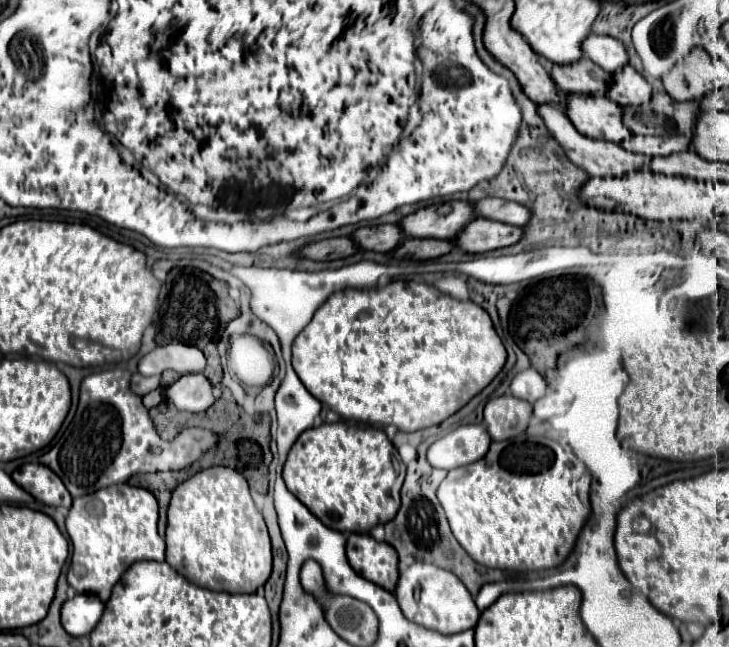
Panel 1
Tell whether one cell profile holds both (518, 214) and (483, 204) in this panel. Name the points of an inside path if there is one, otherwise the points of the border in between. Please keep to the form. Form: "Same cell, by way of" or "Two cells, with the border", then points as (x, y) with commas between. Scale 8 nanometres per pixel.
Same cell, by way of (507, 211)

